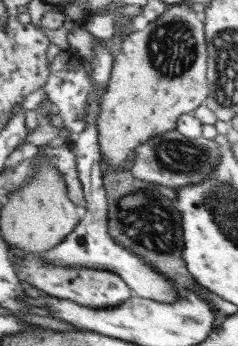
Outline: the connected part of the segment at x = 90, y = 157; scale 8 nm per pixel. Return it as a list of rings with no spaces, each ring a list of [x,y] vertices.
[[[102,42],[94,43],[95,53],[88,62],[90,74],[94,81],[92,100],[88,103],[88,124],[82,134],[75,136],[73,150],[78,161],[78,173],[84,185],[85,197],[88,201],[88,209],[83,212],[80,224],[73,230],[68,239],[57,245],[56,248],[42,253],[42,261],[54,263],[59,267],[70,265],[71,267],[90,267],[91,269],[104,269],[111,271],[124,278],[125,283],[135,291],[135,295],[154,299],[163,303],[175,303],[180,298],[180,286],[166,274],[157,270],[145,258],[138,256],[130,249],[119,245],[109,233],[109,206],[107,190],[105,187],[105,165],[103,165],[103,155],[101,155],[100,129],[98,119],[100,119],[100,109],[104,103],[104,97],[108,93],[110,79],[116,57],[111,53],[111,49]]]

